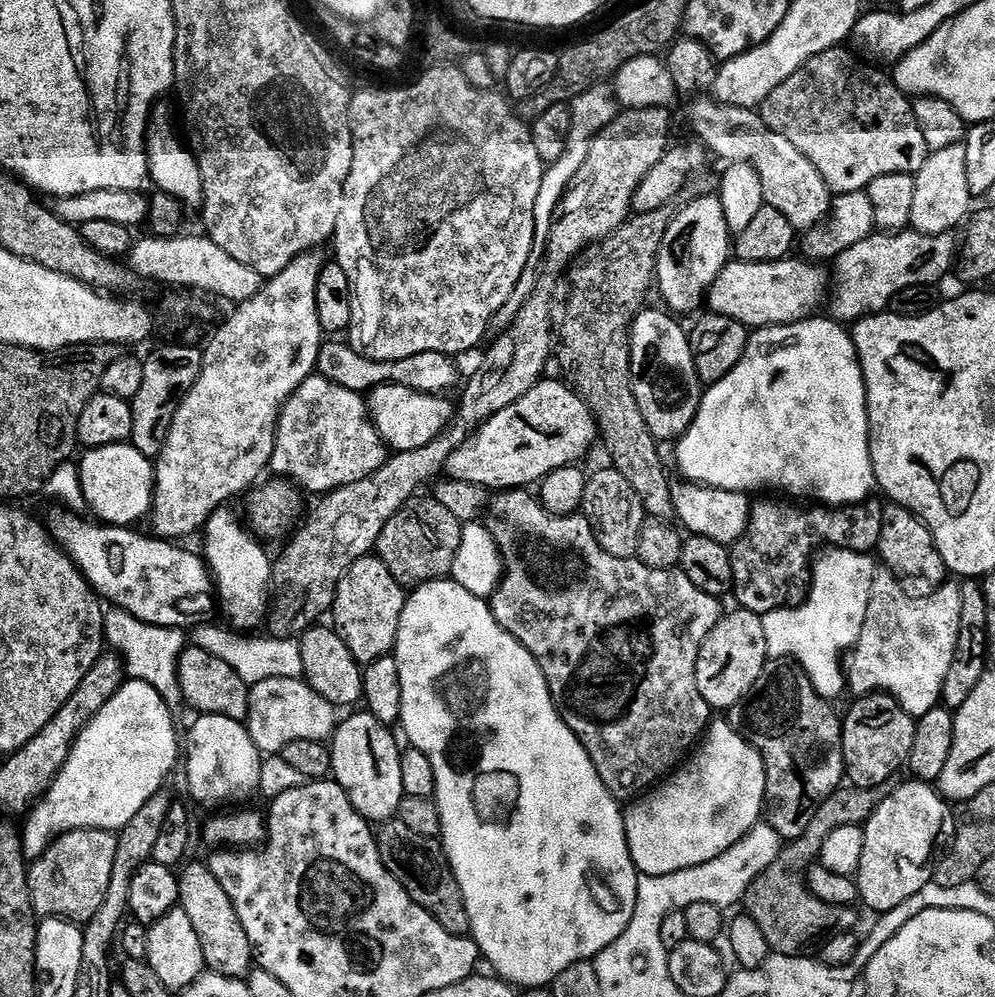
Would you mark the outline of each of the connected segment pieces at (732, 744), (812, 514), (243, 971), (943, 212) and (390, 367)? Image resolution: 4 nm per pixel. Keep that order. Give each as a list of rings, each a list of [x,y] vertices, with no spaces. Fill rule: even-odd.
[[[713,719],[695,751],[667,779],[633,799],[623,809],[624,829],[637,872],[646,876],[674,874],[726,854],[730,846],[751,832],[755,824],[761,823],[767,795],[768,771],[755,743],[747,735],[739,736],[726,721]]]
[[[876,498],[835,510],[828,506],[809,508],[812,508],[809,512],[803,512],[800,508],[771,504],[768,500],[761,504],[753,503],[748,533],[730,548],[734,597],[739,607],[763,614],[804,603],[808,599],[808,589],[812,587],[811,567],[819,540],[826,540],[830,546],[850,548],[854,552],[871,553],[879,545],[885,505],[879,504]]]
[[[185,863],[178,872],[180,878],[180,902],[186,914],[190,914],[190,922],[194,922],[194,930],[198,930],[198,938],[202,942],[204,963],[211,971],[220,972],[223,976],[247,977],[254,967],[252,943],[234,910],[231,898],[222,890],[222,882],[214,878],[207,863]]]
[[[963,142],[932,152],[915,177],[914,207],[910,210],[911,227],[915,231],[931,236],[946,234],[959,229],[969,219],[974,197],[970,182],[966,180],[966,146]]]
[[[325,343],[320,349],[319,375],[332,380],[338,386],[346,386],[346,390],[354,390],[361,394],[368,394],[371,388],[379,384],[395,386],[410,386],[419,392],[447,397],[448,393],[448,364],[450,358],[446,354],[431,352],[430,354],[414,354],[414,358],[402,358],[394,362],[378,362],[366,358],[353,350],[351,343],[344,344]]]

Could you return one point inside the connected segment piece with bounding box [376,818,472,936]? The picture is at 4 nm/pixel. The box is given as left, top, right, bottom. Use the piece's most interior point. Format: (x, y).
(418, 862)

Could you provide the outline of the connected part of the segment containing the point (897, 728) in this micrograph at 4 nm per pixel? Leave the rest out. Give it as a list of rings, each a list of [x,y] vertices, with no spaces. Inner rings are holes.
[[[867,693],[856,700],[842,720],[845,775],[855,788],[885,787],[891,776],[909,761],[917,721],[887,693]]]

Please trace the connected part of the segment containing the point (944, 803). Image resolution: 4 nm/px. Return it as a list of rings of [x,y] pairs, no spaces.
[[[915,778],[909,781],[896,789],[893,787],[863,825],[864,845],[858,873],[860,898],[863,907],[875,914],[894,910],[934,880],[934,869],[938,864],[936,847],[944,831],[947,828],[949,831],[954,816],[953,809],[948,809],[951,808],[949,801],[931,783]]]

